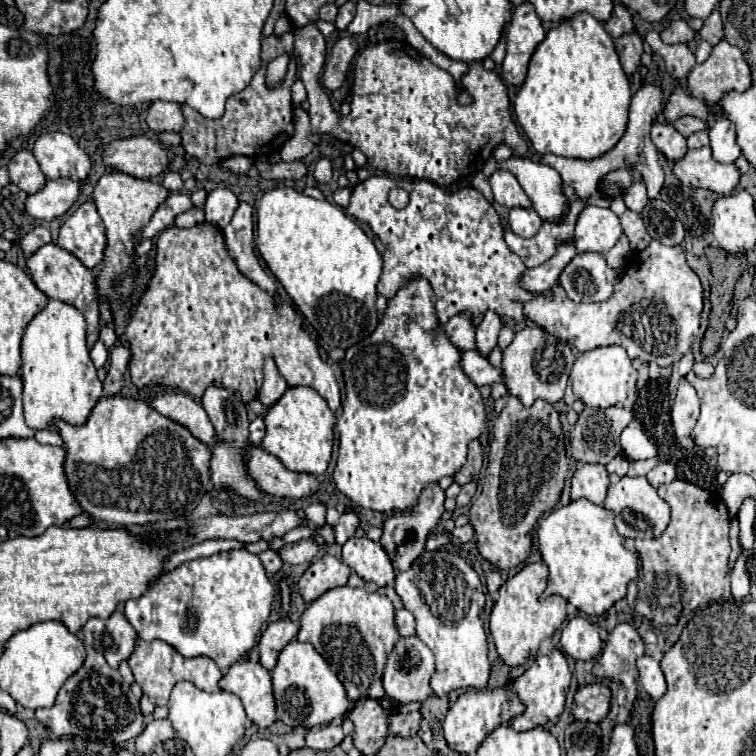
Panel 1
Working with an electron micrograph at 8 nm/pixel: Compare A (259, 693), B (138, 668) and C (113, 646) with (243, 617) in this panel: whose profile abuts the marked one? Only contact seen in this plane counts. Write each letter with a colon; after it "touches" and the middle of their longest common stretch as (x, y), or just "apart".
A: touches (231, 664)
B: touches (181, 653)
C: touches (129, 622)

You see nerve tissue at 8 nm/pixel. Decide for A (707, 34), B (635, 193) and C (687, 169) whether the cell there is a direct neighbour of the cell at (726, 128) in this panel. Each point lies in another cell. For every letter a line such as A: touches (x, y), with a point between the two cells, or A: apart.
A: apart
B: apart
C: touches (715, 159)

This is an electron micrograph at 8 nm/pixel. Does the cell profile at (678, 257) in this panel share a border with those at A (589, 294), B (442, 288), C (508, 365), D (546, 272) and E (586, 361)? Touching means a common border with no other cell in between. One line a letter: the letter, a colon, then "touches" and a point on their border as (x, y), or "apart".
A: touches (589, 302)
B: touches (523, 306)
C: touches (557, 337)
D: touches (546, 289)
E: touches (609, 345)

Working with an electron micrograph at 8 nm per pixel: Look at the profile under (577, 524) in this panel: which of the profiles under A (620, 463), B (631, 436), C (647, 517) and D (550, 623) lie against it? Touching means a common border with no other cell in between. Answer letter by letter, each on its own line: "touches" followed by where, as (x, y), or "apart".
A: apart
B: apart
C: touches (614, 520)
D: touches (546, 585)

